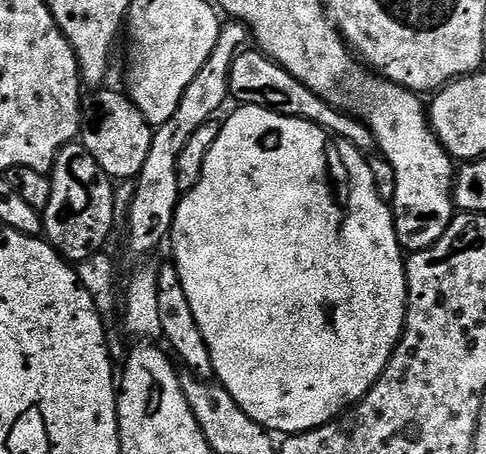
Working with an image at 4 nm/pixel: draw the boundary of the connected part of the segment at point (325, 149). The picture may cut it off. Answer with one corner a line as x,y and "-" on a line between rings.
243,105
235,108
237,111
225,121
216,132
214,145
206,153
206,161
202,165
202,173
198,177
198,185
194,185
192,191
185,191
181,194
180,203
176,206
176,216
172,222
172,233
170,244
172,243
172,255
174,265
178,269
178,277
182,277
182,289
186,289
186,301
190,301
190,309
194,309
194,321
198,321
198,329
202,329
202,337
206,337
206,345
210,349
212,364
216,370
215,378
220,386
234,397
234,401
247,415
258,425
262,425
270,433
281,431
281,436
301,435
303,431
312,431
315,427
321,427
335,419
337,415
348,410
353,403
359,403
362,397
382,377
394,349
400,343
400,334
404,331
404,318
408,312
408,273
406,270
406,255
400,245
400,239
396,235
396,222
392,220
392,209
389,200
380,196
378,189
374,185
374,173
370,173
370,165
365,152
354,149
345,139
338,139
335,135
330,135
322,130
317,123
311,123
305,119
295,119
274,113
270,109
261,107
245,107

